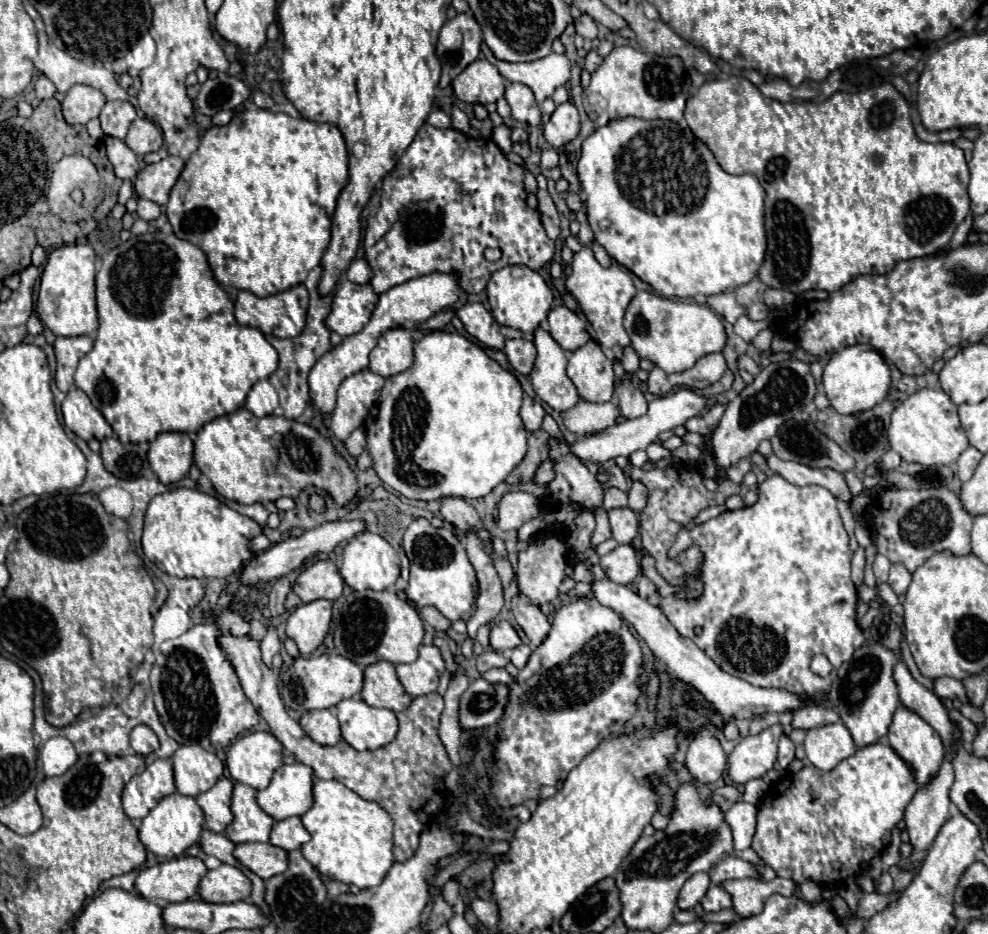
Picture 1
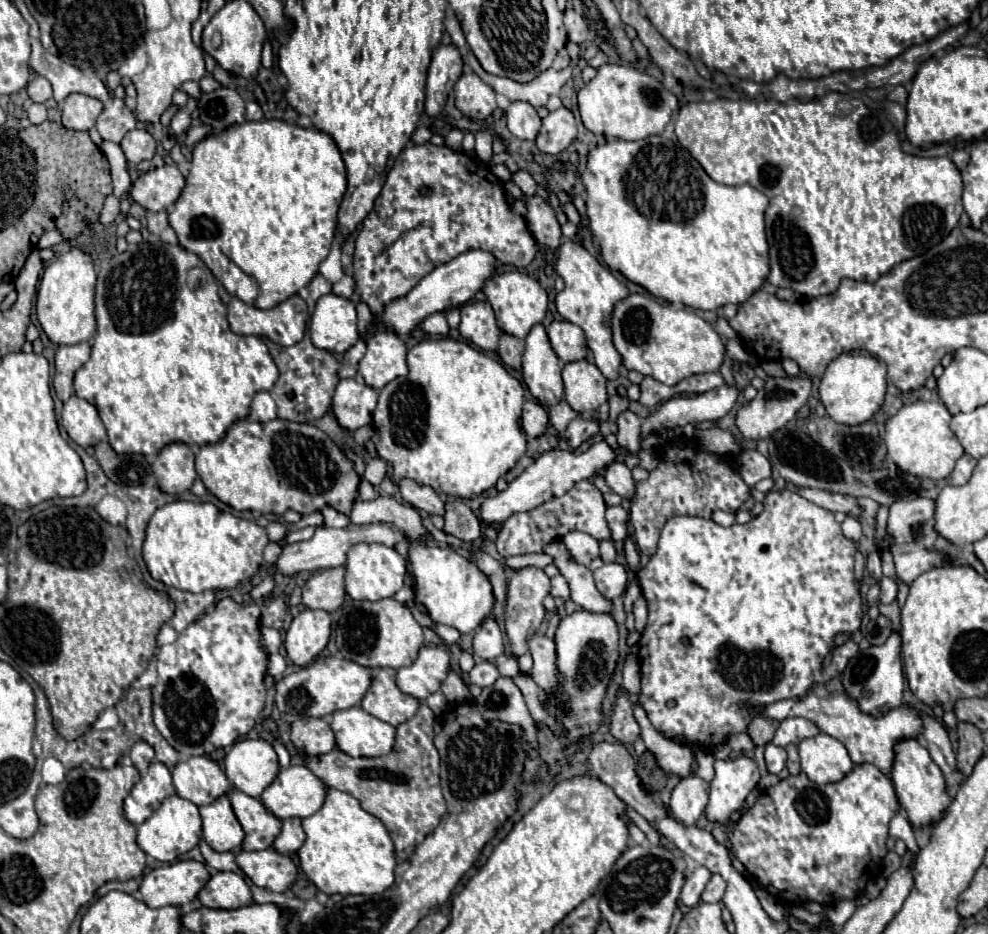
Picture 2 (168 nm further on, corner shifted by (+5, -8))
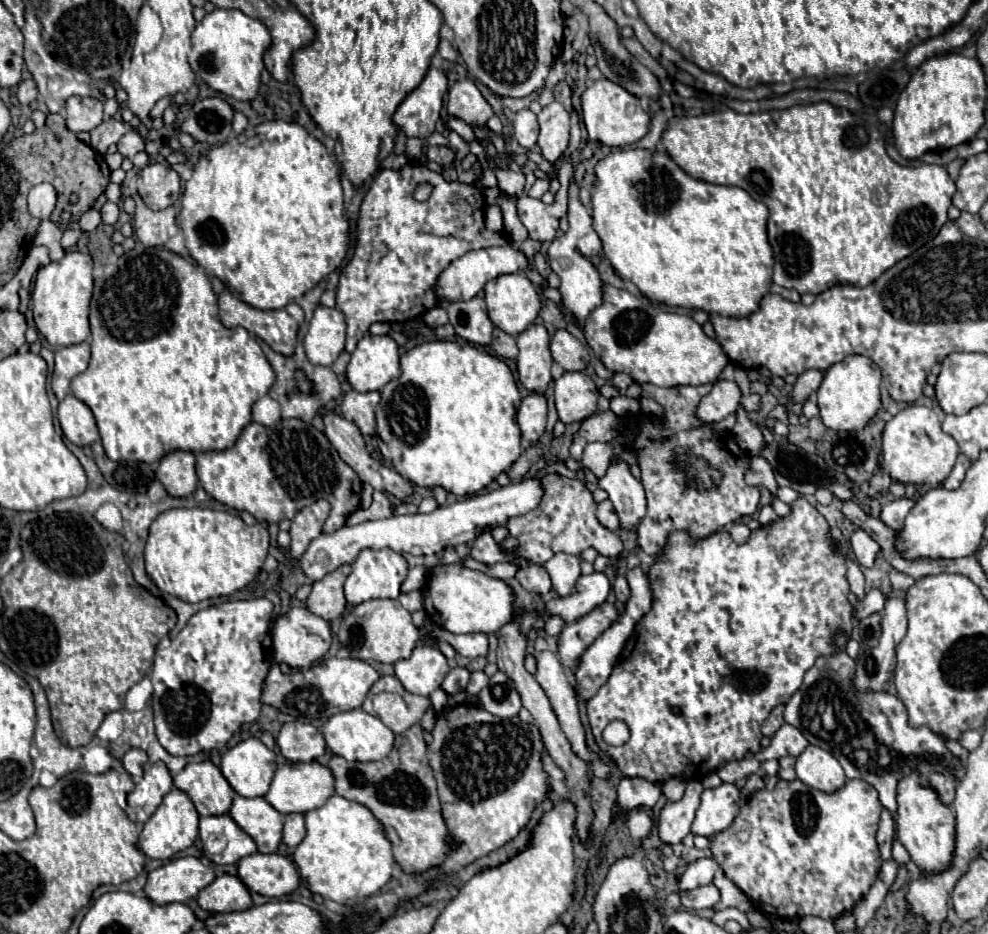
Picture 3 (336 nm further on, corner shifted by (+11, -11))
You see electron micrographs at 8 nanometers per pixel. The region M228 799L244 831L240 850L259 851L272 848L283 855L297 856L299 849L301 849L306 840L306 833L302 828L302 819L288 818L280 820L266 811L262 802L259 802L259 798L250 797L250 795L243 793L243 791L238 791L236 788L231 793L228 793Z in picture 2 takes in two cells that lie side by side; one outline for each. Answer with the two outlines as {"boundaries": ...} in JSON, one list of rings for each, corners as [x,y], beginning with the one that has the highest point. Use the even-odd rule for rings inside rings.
{"boundaries":[[[[236,788],[228,793],[228,799],[244,831],[239,849],[259,851],[272,848],[274,839],[281,832],[282,820],[268,813],[259,798],[250,797]]],[[[288,818],[282,820],[281,832],[274,839],[272,849],[283,855],[297,856],[305,840],[306,833],[302,828],[302,819]]]]}

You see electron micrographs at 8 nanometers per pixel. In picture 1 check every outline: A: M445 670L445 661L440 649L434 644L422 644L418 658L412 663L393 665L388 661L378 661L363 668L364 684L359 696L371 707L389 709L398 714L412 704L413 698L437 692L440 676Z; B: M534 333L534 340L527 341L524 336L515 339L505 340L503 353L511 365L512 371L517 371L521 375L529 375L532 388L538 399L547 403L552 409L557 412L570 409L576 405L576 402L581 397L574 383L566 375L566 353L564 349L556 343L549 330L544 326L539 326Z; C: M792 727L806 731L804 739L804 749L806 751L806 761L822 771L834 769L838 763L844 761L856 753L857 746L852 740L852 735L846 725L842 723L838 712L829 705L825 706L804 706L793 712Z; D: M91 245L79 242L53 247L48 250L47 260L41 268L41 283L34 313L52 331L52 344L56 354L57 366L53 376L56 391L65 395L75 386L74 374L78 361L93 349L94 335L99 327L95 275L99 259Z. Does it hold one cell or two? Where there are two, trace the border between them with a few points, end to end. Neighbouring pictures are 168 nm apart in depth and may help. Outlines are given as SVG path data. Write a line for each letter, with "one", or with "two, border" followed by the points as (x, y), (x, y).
A: two, border (395, 665), (397, 679), (412, 698)
B: two, border (533, 341), (536, 354), (529, 374)
C: two, border (839, 720), (824, 726), (810, 728), (806, 731)
D: two, border (93, 335), (60, 335), (54, 338)

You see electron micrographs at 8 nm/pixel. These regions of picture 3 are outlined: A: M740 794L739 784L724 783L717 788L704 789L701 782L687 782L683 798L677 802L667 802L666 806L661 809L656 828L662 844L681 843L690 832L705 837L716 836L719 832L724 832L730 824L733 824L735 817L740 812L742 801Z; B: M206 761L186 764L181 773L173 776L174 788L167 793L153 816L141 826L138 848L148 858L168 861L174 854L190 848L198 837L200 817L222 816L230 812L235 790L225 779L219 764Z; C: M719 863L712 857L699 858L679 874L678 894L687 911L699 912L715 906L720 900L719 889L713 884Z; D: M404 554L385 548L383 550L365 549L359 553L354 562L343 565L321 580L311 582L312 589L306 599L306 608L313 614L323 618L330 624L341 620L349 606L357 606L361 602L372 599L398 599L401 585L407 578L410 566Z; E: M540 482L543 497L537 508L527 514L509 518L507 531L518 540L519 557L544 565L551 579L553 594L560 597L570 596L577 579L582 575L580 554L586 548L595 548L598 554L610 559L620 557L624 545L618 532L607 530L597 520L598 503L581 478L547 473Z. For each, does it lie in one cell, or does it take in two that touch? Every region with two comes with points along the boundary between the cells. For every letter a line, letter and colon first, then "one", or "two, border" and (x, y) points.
A: two, border (703, 788), (690, 825), (690, 831)
B: two, border (174, 788), (181, 789), (188, 796), (199, 817)
C: two, border (711, 883), (694, 888), (678, 891)
D: two, border (352, 564), (343, 585), (344, 596), (349, 605)
E: two, border (579, 557), (571, 553), (559, 551), (554, 553), (543, 564)

